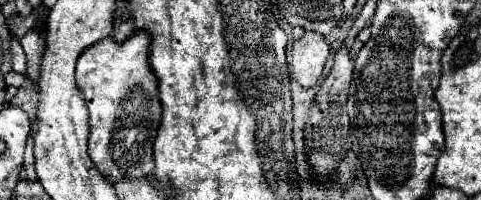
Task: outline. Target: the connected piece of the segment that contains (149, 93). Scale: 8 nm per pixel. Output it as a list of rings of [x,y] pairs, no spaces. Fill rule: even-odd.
[[[135,32],[117,44],[105,38],[77,60],[77,88],[83,92],[89,110],[89,156],[109,184],[121,178],[151,178],[153,138],[161,120],[161,102],[155,74],[149,70],[149,36]]]

